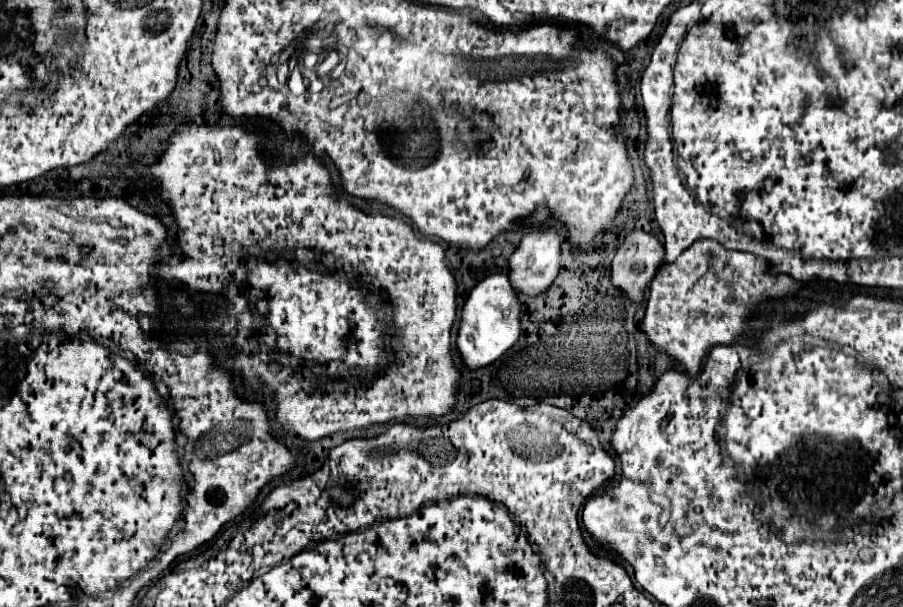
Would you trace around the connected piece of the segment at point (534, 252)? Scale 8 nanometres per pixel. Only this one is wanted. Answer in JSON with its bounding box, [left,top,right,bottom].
[510,226,562,294]

